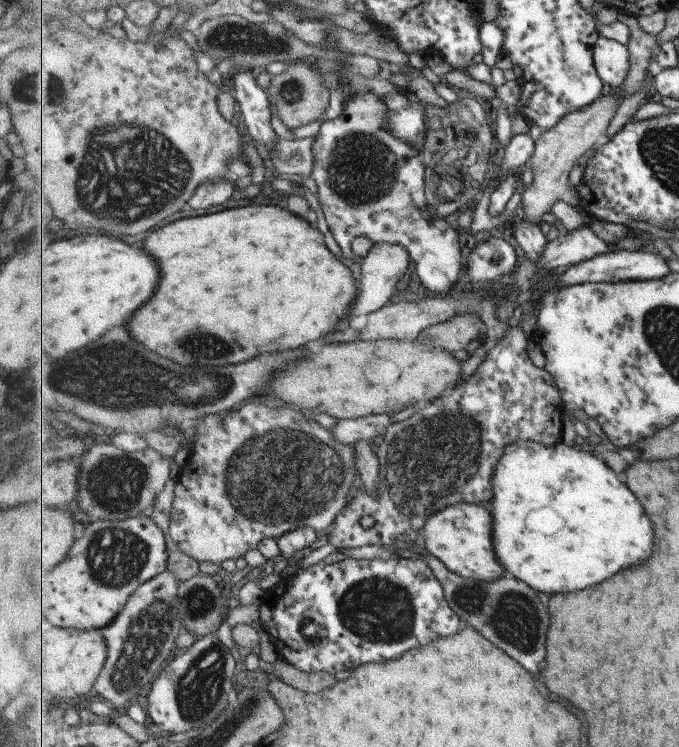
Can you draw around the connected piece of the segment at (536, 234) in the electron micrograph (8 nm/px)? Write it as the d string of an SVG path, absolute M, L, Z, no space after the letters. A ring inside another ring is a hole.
M518 217L513 222L514 235L519 244L535 263L543 259L544 251L548 246L548 236L542 232L540 224L531 223L528 219Z

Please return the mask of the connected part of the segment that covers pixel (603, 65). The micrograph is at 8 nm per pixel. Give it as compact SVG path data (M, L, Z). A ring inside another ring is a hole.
M603 36L595 48L595 59L605 84L620 90L632 66L630 49L621 42Z

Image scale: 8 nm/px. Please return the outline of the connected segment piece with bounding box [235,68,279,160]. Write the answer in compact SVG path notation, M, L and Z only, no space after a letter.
M246 68L236 75L235 84L236 97L252 141L264 143L275 160L273 152L279 136L276 135L275 126L272 124L273 104L268 90L258 84L256 72Z

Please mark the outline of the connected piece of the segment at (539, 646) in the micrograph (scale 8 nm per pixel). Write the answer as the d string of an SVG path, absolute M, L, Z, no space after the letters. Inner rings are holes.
M415 544L411 550L420 554L432 567L447 589L447 597L451 601L452 608L455 608L462 619L466 620L466 624L470 622L476 630L484 632L484 636L488 636L494 644L504 648L510 656L520 660L530 672L538 676L548 656L548 630L552 624L550 612L542 602L540 592L512 573L507 573L492 582L460 576L452 572L435 554L429 550L426 552L425 548L426 545ZM522 630L524 630L524 640L522 640Z

